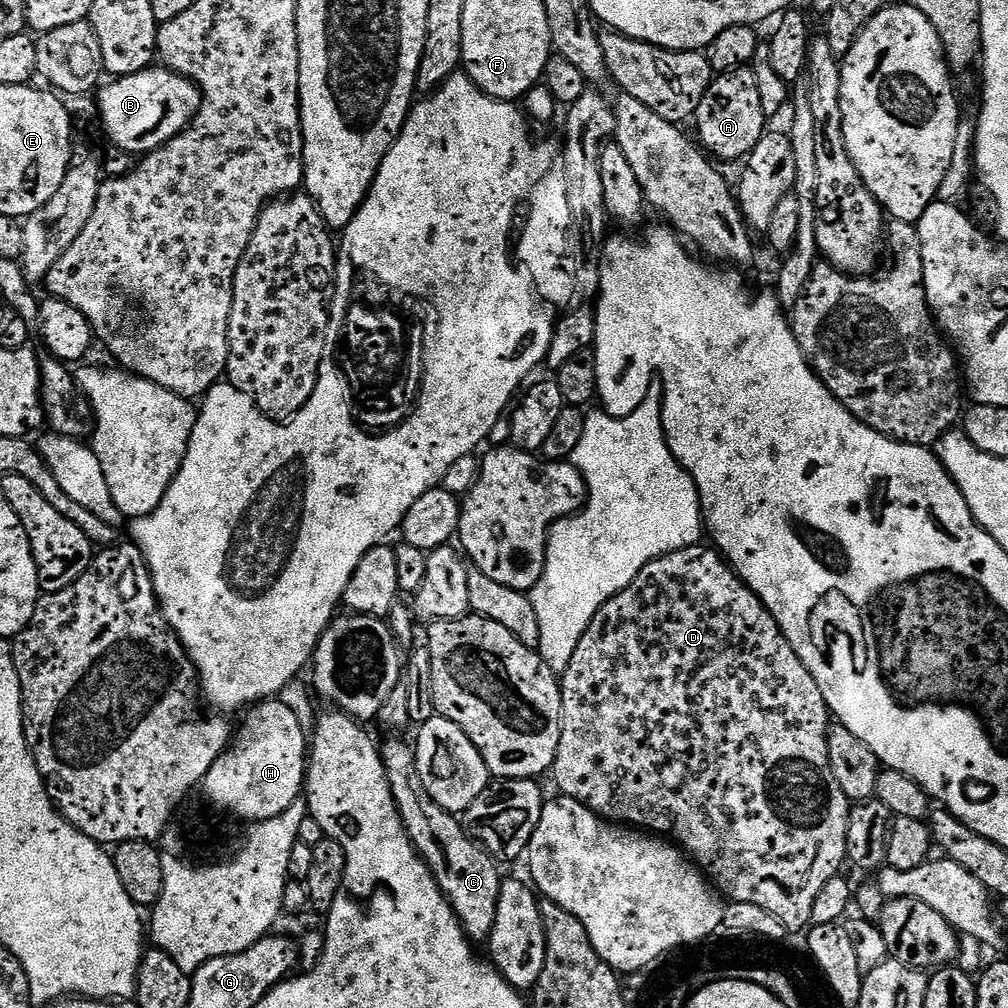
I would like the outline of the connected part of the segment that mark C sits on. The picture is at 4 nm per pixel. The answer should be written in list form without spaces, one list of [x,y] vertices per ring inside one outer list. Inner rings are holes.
[[[390,736],[384,742],[381,741],[380,749],[384,768],[387,770],[388,785],[407,836],[419,855],[427,861],[469,937],[478,942],[480,939],[487,939],[495,924],[502,883],[497,861],[472,840],[465,832],[463,823],[453,813],[439,808],[425,810],[421,789],[408,783],[408,780],[419,777],[416,747],[410,740]]]

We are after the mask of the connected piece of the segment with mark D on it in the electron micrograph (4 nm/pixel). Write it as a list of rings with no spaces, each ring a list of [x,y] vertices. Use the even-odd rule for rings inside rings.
[[[703,543],[692,544],[689,548],[679,548],[652,560],[636,575],[634,582],[630,582],[630,586],[608,599],[594,614],[574,650],[574,658],[570,658],[570,666],[562,674],[561,741],[558,742],[550,776],[560,787],[559,795],[574,798],[601,820],[667,838],[691,857],[701,873],[729,901],[764,909],[787,931],[805,931],[811,925],[818,894],[832,877],[839,875],[842,864],[847,861],[847,836],[852,823],[852,802],[838,785],[830,766],[828,703],[822,690],[818,690],[818,682],[814,682],[810,670],[802,658],[798,658],[794,646],[790,646],[760,597],[752,593],[751,588],[736,575],[736,569],[715,547],[704,547]]]

